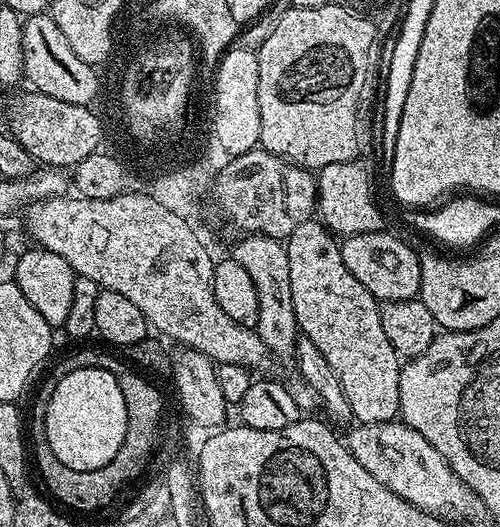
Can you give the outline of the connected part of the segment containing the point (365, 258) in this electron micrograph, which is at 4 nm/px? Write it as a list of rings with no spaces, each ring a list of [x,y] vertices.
[[[379,229],[373,233],[359,233],[339,242],[342,263],[370,291],[377,302],[411,301],[420,296],[420,253],[394,234]]]

